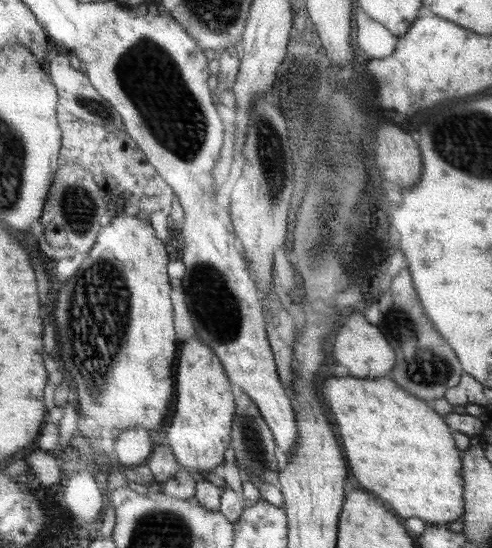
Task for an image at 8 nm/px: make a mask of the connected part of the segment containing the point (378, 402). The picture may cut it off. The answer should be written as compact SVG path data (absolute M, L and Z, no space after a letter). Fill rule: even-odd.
M323 374L321 394L337 424L347 466L357 482L381 498L399 518L419 518L429 526L459 522L465 512L463 464L443 416L409 396L391 378L357 380Z

